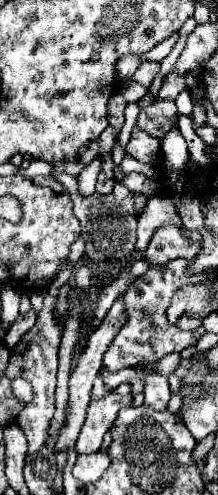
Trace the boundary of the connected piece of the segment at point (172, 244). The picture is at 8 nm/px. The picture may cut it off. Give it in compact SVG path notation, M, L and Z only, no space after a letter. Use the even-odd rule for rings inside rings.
M160 226L154 230L152 240L144 250L144 262L164 264L172 258L190 260L198 254L198 250L200 246L194 246L194 242L186 242L186 238L182 238L178 226Z

